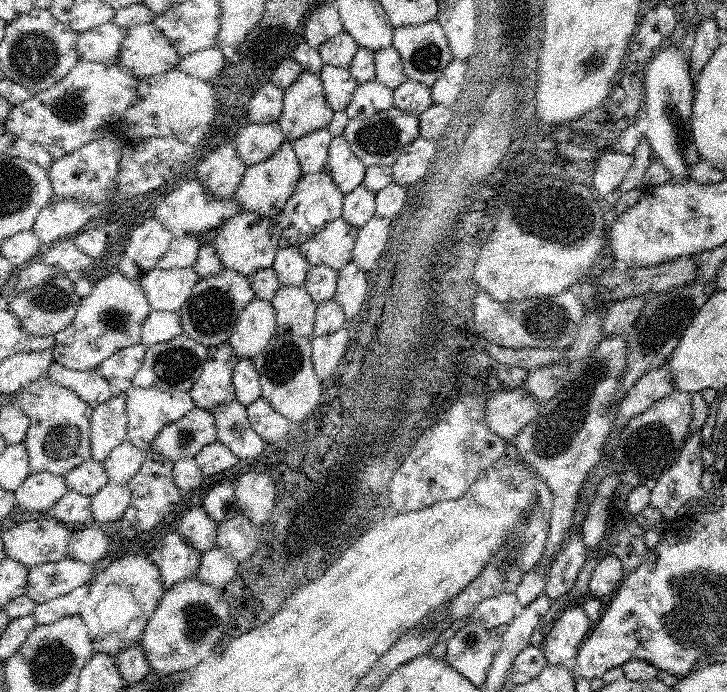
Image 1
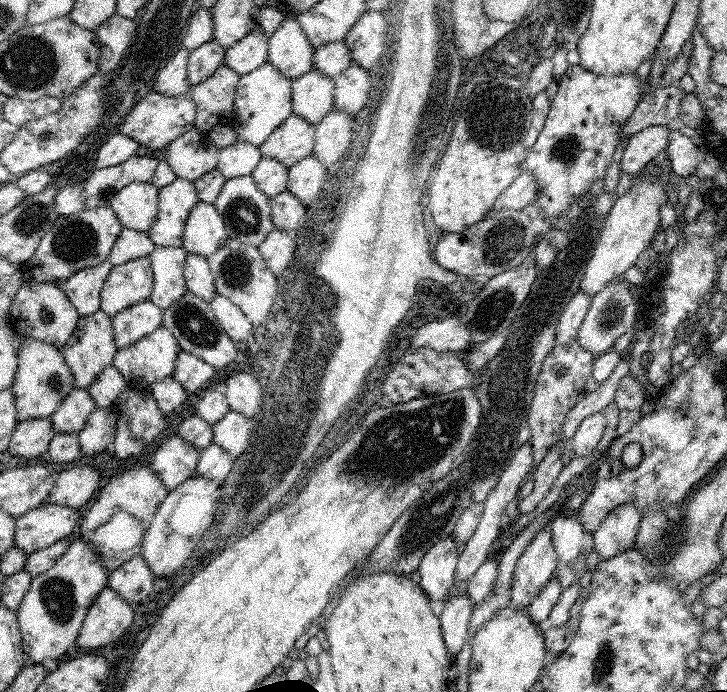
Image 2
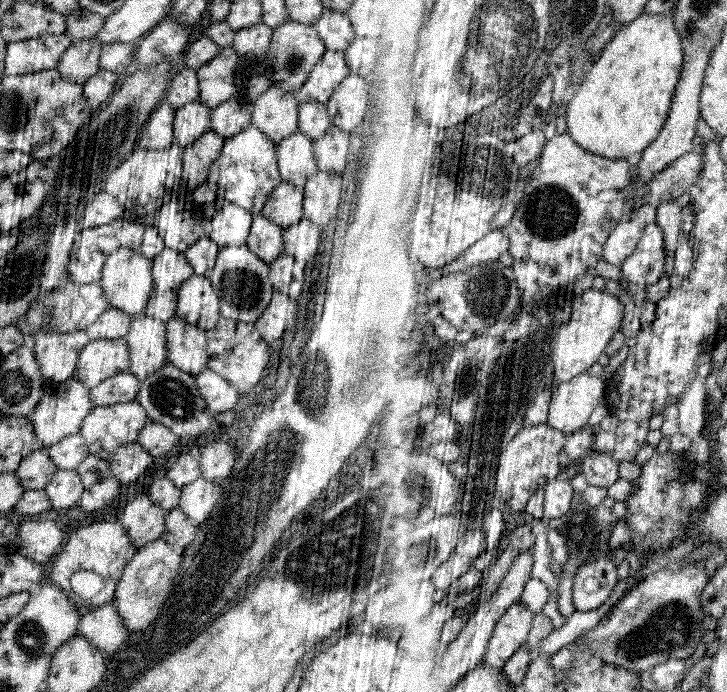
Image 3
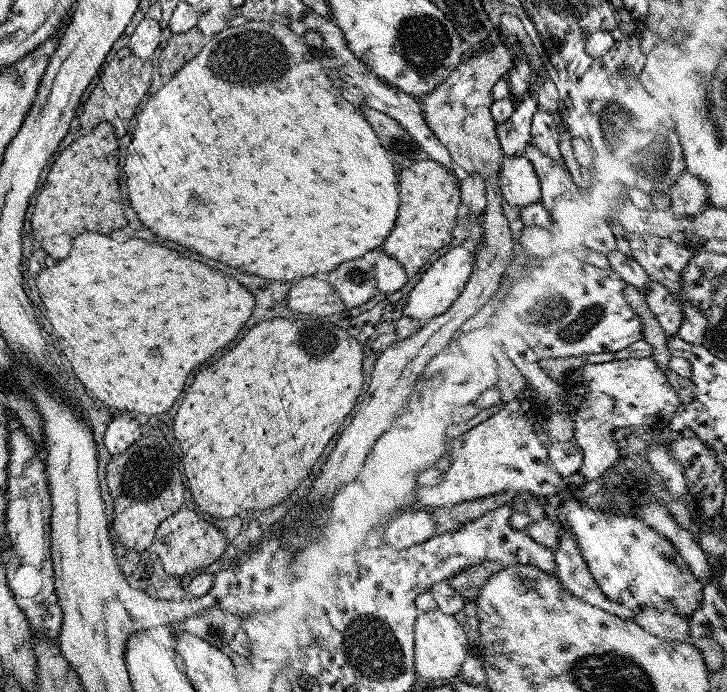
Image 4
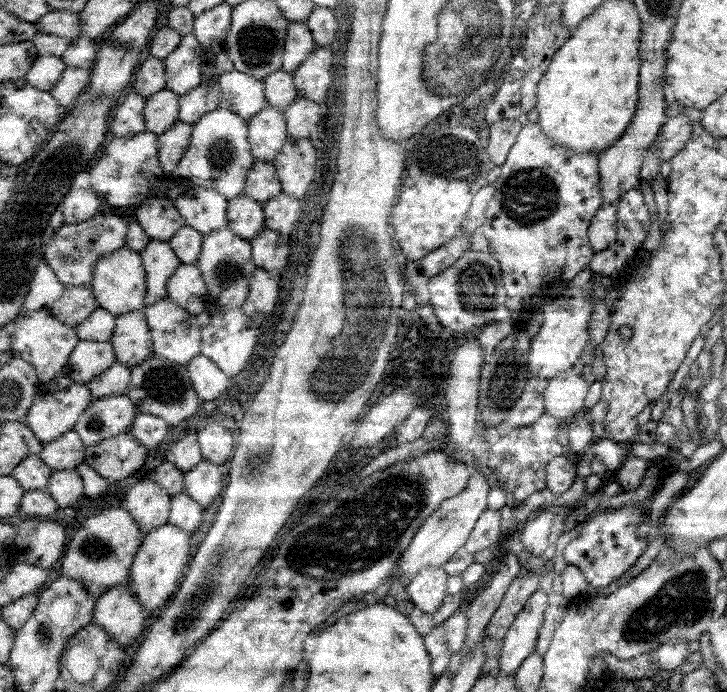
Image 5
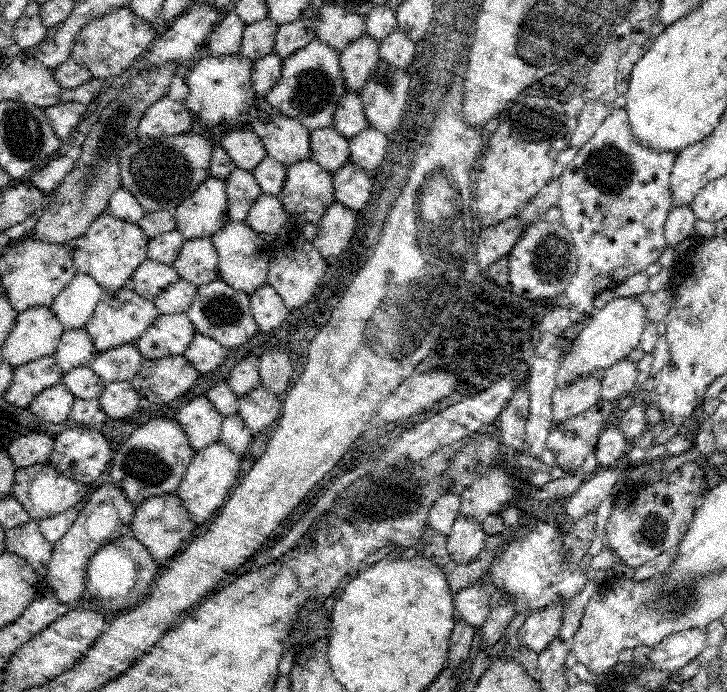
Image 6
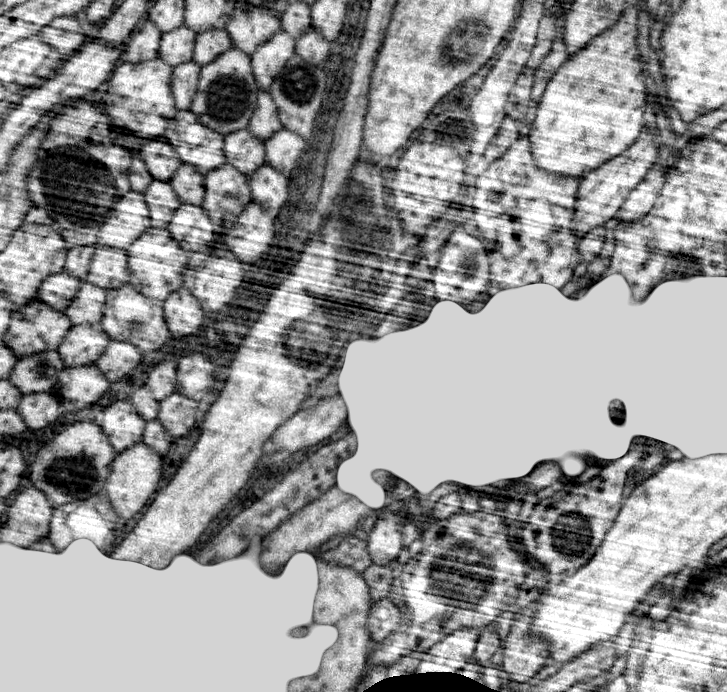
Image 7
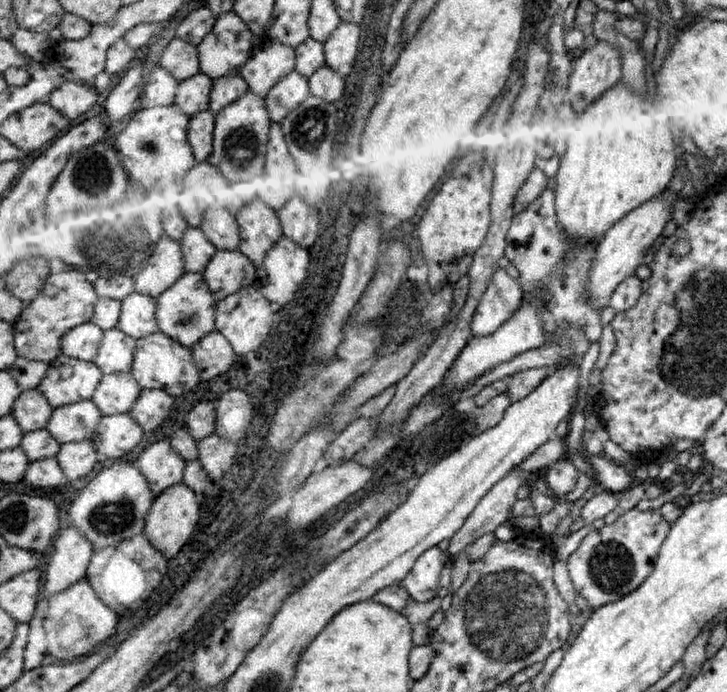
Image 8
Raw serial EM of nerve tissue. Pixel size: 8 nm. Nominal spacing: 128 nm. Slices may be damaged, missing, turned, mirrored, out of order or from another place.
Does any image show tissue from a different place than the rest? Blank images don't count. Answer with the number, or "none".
4

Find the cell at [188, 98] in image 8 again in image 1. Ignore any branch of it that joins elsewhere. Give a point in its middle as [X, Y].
[256, 143]

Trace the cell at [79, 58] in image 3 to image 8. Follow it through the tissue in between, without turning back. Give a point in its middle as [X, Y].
[75, 98]

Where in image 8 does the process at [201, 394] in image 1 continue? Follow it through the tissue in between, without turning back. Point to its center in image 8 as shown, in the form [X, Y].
[139, 311]

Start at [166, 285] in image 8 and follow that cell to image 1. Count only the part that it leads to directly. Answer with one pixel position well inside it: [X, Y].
[168, 289]

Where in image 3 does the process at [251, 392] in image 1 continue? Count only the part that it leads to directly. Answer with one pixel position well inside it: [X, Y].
[188, 350]

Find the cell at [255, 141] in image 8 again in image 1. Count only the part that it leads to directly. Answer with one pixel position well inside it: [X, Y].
[315, 203]

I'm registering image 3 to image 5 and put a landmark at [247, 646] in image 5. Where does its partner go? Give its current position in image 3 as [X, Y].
[234, 658]

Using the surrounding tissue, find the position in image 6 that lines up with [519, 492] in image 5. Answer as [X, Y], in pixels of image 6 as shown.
[567, 464]

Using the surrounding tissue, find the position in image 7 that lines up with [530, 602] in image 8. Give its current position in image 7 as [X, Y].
[488, 562]

